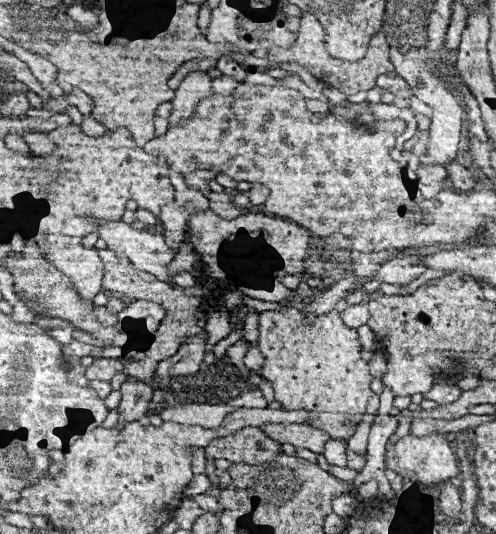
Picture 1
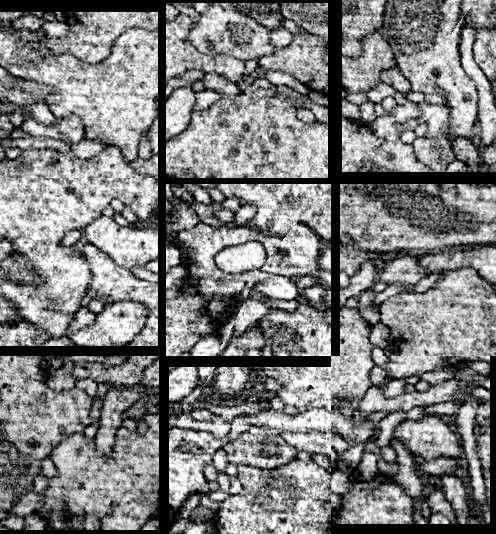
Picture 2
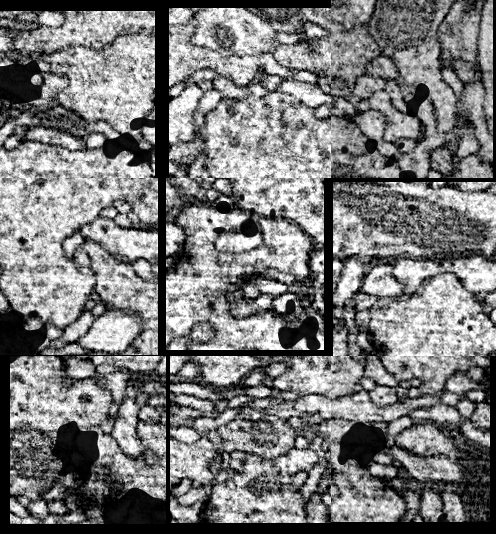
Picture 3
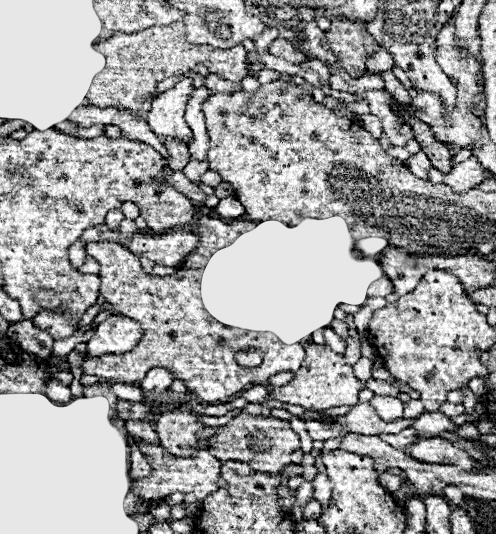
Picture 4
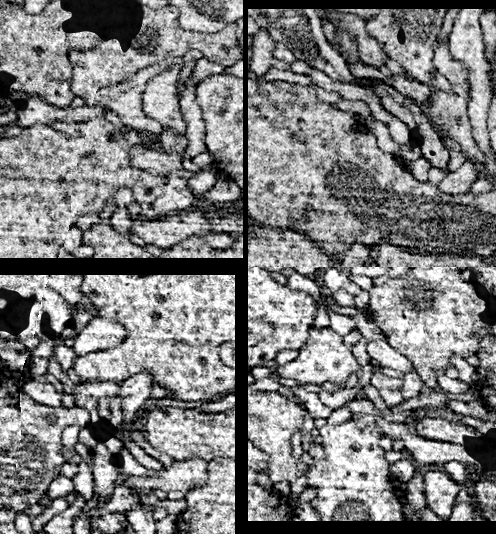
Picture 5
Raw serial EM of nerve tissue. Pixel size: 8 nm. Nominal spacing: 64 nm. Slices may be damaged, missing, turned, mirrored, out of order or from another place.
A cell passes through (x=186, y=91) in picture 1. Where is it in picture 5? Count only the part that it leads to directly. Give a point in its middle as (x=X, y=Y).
(x=160, y=97)

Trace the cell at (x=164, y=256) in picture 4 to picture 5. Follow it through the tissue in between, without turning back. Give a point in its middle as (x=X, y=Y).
(x=165, y=234)

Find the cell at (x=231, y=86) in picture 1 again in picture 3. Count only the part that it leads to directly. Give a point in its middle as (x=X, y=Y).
(x=212, y=98)

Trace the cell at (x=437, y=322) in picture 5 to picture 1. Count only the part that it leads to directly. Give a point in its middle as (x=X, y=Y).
(x=447, y=326)

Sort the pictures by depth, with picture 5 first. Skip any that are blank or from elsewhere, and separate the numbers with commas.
5, 4, 3, 2, 1

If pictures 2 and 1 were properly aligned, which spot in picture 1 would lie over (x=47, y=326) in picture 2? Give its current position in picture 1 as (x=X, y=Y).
(x=61, y=328)

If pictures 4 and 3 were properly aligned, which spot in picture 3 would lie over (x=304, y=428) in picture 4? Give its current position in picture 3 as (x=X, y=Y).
(x=308, y=416)

